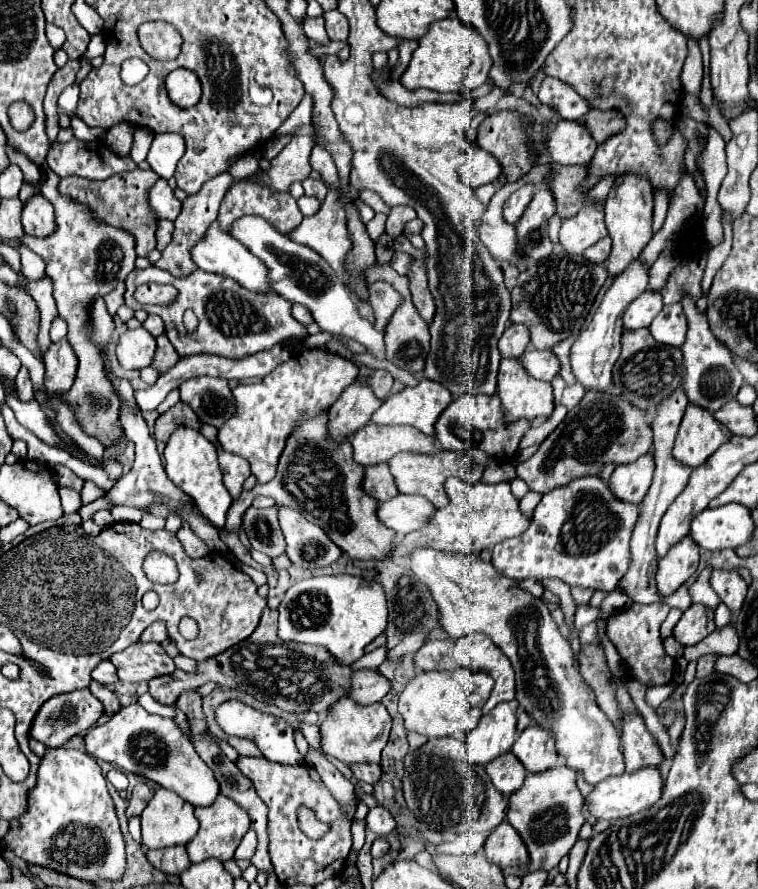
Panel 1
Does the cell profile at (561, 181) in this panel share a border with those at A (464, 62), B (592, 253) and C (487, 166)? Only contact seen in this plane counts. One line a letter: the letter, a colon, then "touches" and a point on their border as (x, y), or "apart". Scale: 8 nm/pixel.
A: apart
B: apart
C: apart

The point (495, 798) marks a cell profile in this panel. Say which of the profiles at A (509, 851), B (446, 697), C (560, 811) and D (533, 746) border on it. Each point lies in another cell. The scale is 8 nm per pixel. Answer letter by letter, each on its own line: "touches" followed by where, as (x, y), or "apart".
A: touches (495, 826)
B: touches (456, 740)
C: touches (507, 809)
D: apart

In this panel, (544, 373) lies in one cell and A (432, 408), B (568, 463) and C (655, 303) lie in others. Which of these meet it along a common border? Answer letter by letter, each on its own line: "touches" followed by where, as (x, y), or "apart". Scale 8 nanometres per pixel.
A: apart
B: apart
C: apart

